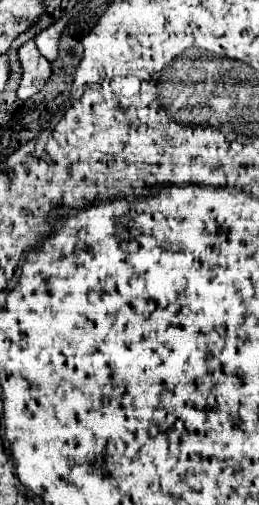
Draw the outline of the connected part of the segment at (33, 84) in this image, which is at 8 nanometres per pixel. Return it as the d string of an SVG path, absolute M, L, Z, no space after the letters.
M33 40L25 42L17 50L17 56L19 56L19 62L21 62L21 70L23 70L23 76L21 76L21 82L19 82L19 88L17 88L17 98L27 100L43 88L43 84L51 76L51 64L49 64L49 60L45 60L39 54Z

